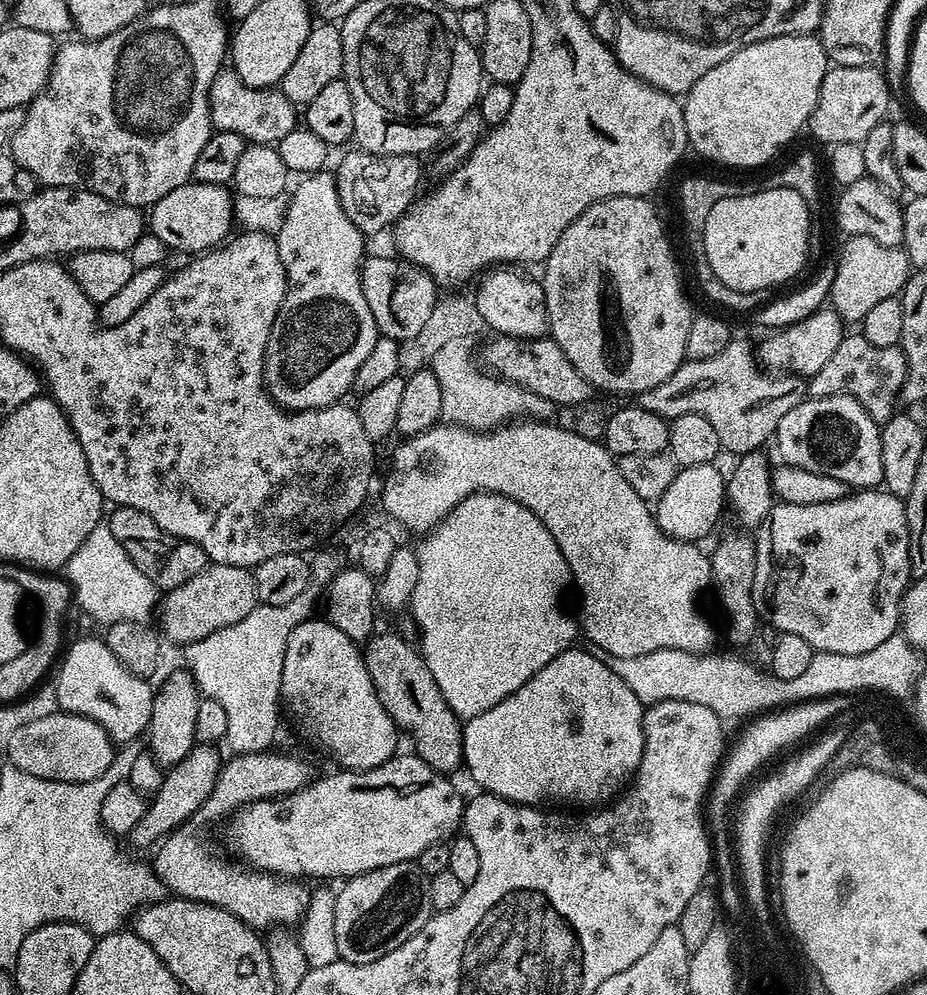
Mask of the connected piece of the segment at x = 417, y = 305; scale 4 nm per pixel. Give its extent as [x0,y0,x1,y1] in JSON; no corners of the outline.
[360,255,438,342]

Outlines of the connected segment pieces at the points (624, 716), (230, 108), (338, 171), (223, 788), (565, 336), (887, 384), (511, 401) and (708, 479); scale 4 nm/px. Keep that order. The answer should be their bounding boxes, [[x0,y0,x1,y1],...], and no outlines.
[[462,646,645,806],[208,66,298,146],[334,152,420,234],[151,750,314,930],[542,196,694,392],[806,334,906,426],[430,337,556,431],[655,463,726,542]]

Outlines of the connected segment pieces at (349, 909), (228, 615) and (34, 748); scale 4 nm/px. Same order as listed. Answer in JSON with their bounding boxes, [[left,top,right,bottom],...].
[[334,863,434,964],[158,564,259,646],[6,710,118,784]]

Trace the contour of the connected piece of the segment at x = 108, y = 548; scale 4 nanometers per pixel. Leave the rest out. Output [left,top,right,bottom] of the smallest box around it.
[66,524,160,626]

